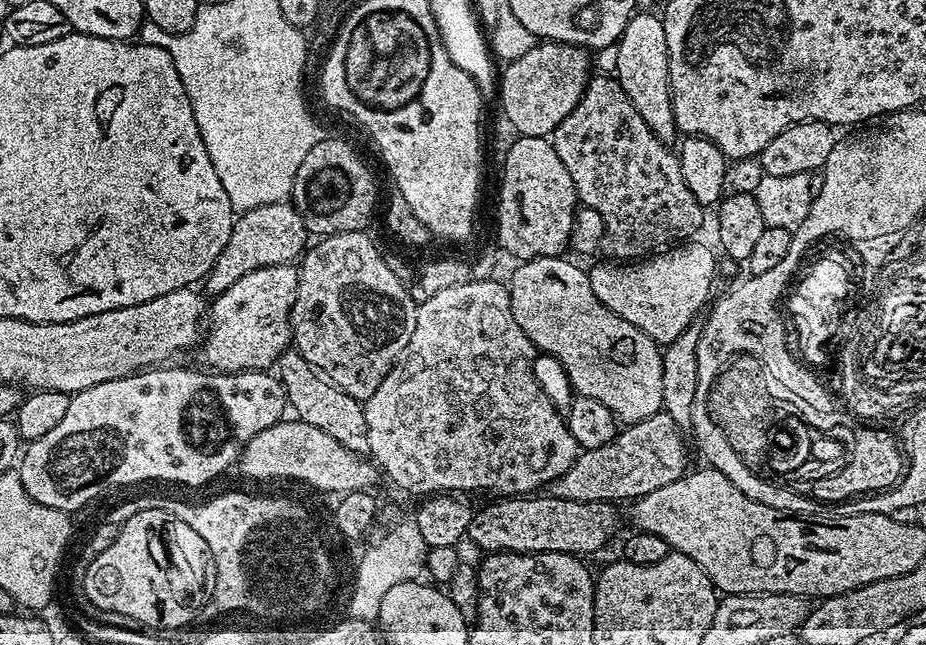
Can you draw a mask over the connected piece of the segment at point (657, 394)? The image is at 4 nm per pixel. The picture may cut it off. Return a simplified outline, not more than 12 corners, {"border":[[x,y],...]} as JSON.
{"border":[[564,256],[520,263],[512,313],[620,422],[664,406],[661,345]]}

